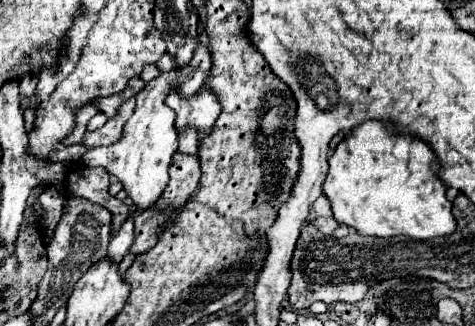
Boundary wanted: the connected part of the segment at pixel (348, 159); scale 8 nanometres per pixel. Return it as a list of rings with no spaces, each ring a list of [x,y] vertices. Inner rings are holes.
[[[363,121],[353,129],[329,157],[329,173],[323,183],[323,193],[331,201],[333,215],[339,223],[355,227],[361,235],[393,237],[405,235],[413,239],[431,239],[437,235],[449,235],[455,231],[453,205],[447,199],[447,187],[437,177],[441,165],[437,165],[437,155],[425,141],[413,137],[411,133],[393,133],[395,125],[385,125],[385,121]]]

